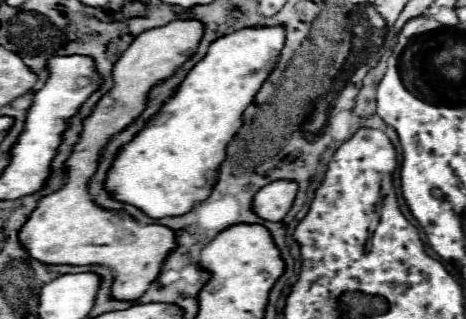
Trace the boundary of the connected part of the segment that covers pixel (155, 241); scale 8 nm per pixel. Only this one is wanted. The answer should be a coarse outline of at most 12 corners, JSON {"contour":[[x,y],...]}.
{"contour":[[204,24],[134,38],[84,120],[62,190],[22,228],[44,264],[106,264],[138,300],[176,232],[94,202],[104,146],[198,50]]}

